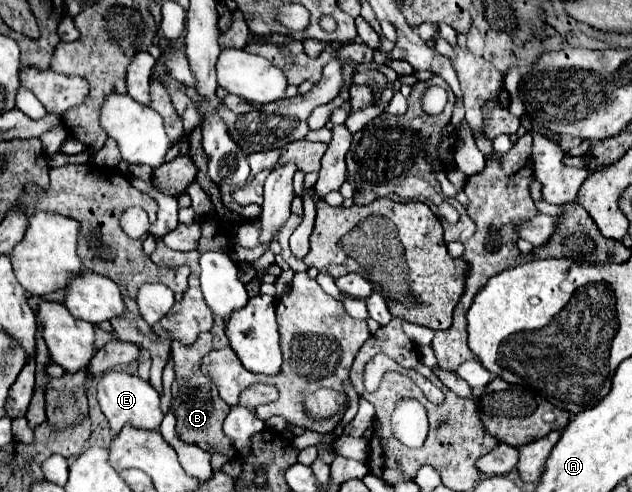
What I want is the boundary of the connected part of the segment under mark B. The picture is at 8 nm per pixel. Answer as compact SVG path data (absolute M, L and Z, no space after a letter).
M207 332L207 336L197 336L197 340L191 346L183 346L181 342L173 342L173 362L175 362L175 380L171 384L171 408L175 412L177 418L177 426L175 432L179 436L181 442L185 444L195 444L201 450L209 452L209 454L227 454L227 458L235 458L237 456L237 448L235 444L223 434L223 420L229 414L231 406L227 406L221 398L219 392L215 390L215 384L211 382L211 378L203 376L199 370L199 362L205 354L209 354L213 348L213 336L211 332Z

